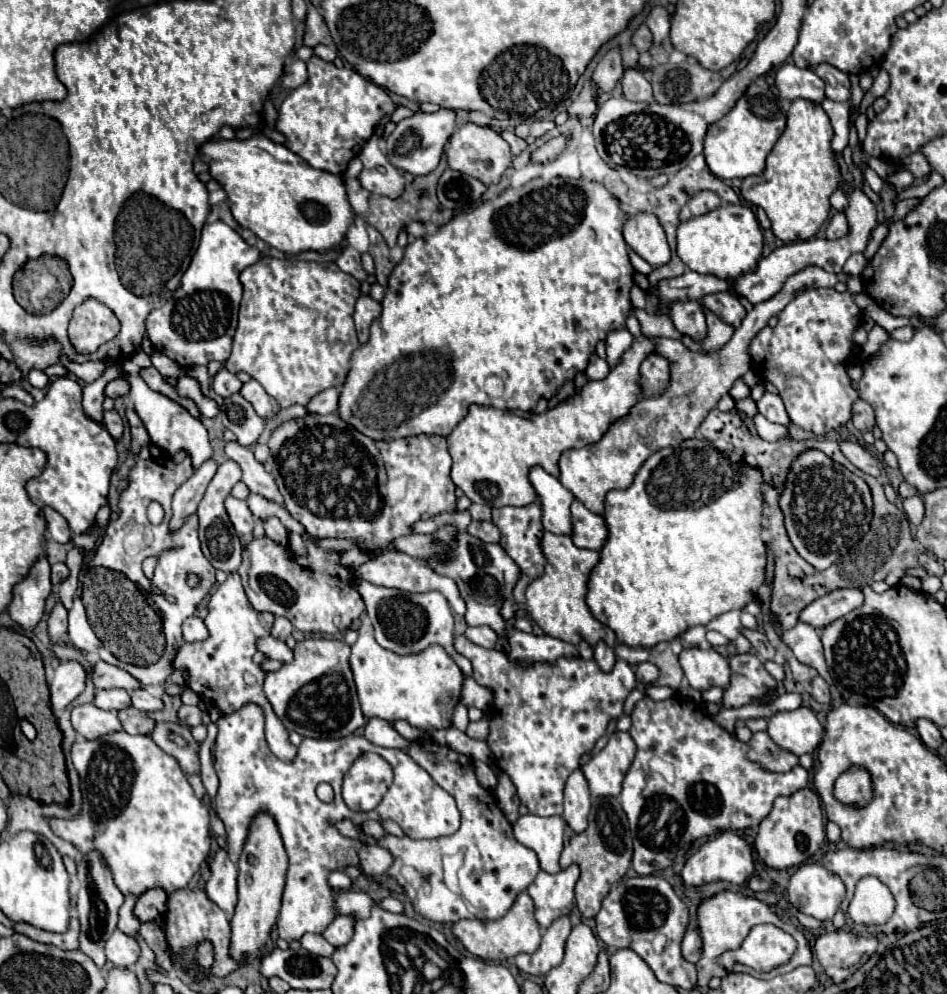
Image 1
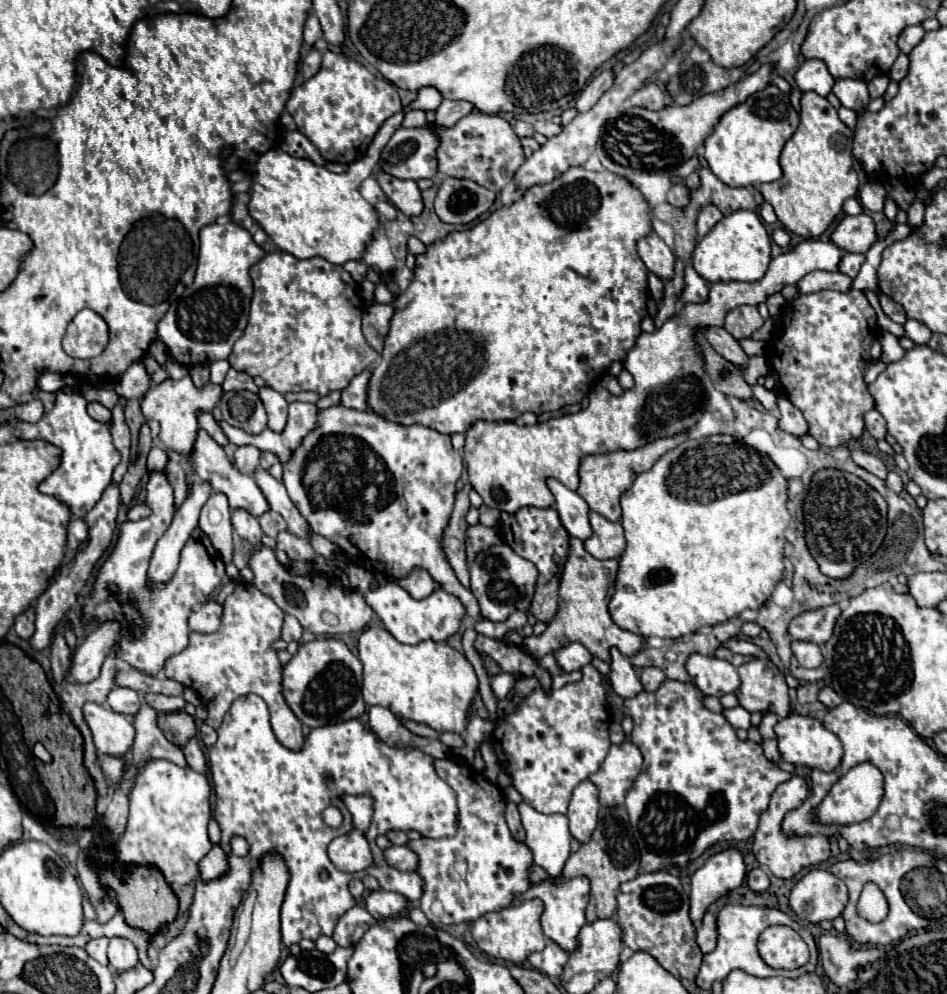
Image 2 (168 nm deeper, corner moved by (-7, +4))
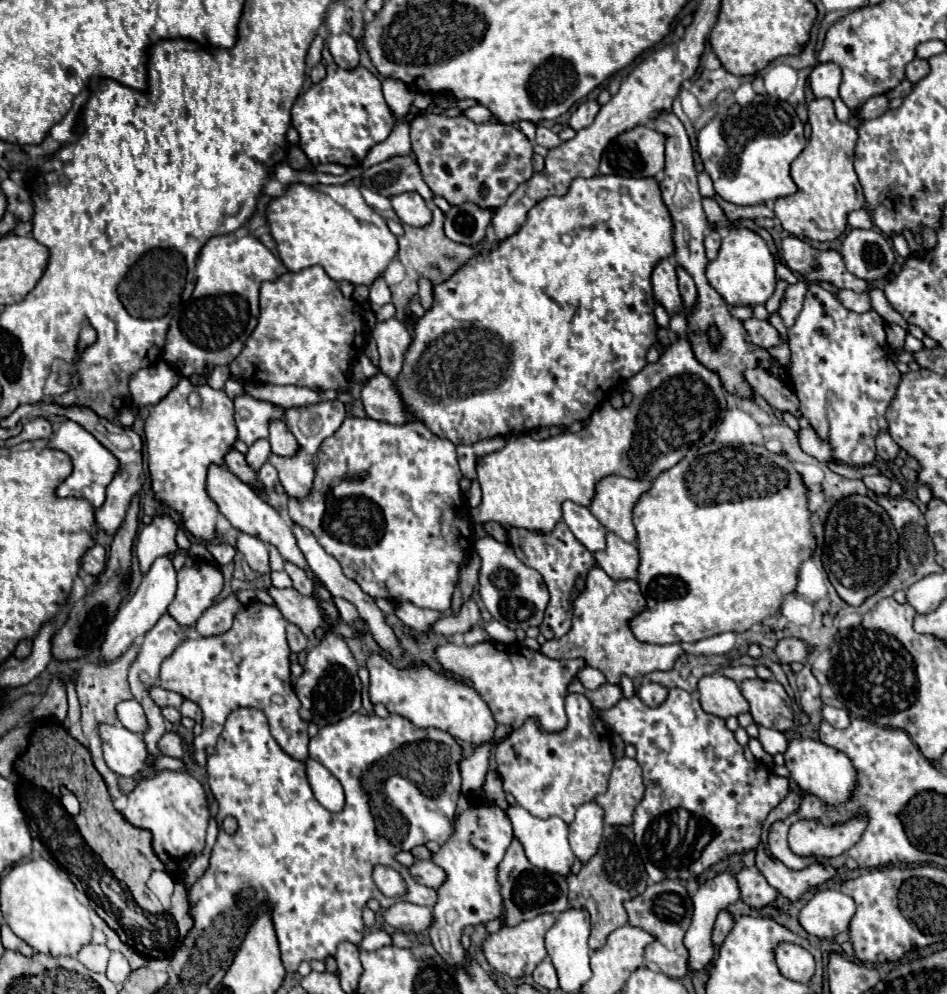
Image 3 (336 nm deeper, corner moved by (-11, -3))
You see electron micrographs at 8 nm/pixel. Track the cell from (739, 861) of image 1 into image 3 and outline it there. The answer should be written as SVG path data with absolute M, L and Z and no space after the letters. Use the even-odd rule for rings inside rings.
M720 873L716 875L714 879L706 881L704 885L700 885L700 889L696 891L696 895L692 897L694 901L694 917L692 917L692 923L686 931L686 937L684 937L684 945L688 949L688 965L692 971L702 971L704 967L708 967L714 959L714 945L712 945L712 929L714 929L714 921L716 921L716 915L726 909L730 903L736 903L740 899L740 891L738 891L738 883L734 879L732 873Z

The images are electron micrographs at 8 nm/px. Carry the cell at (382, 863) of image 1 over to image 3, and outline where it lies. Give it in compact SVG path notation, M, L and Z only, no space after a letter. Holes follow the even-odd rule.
M416 861L412 867L410 867L410 873L412 877L426 885L426 887L432 887L432 889L438 889L444 881L446 881L446 873L444 869L440 869L436 863L432 861Z

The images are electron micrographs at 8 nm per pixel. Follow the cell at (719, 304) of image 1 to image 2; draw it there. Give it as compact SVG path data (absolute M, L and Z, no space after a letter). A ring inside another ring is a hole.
M738 306L736 310L730 310L724 318L724 328L734 338L752 336L760 326L764 324L762 316L758 314L756 306Z

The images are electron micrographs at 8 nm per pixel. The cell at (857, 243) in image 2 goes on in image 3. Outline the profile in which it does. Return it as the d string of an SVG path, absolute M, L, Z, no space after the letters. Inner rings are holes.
M852 229L840 253L846 269L866 283L888 279L894 273L894 249L878 229Z

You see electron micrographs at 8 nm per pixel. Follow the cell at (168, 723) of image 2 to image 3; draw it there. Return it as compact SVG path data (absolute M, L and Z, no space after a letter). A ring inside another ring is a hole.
M164 733L158 741L158 749L162 755L168 755L168 757L174 757L174 759L180 759L184 755L184 749L182 749L182 739L178 737L178 733Z

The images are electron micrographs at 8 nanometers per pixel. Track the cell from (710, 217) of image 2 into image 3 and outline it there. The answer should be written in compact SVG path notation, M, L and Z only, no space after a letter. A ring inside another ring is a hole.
M710 231L708 237L704 239L704 245L706 245L706 255L708 255L708 259L710 259L710 261L716 259L716 253L718 253L718 249L720 249L720 235L718 235L718 231Z

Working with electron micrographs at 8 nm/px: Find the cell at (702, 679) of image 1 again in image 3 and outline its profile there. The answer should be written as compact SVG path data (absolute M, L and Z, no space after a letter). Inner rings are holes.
M706 675L698 683L700 705L706 713L728 719L748 711L748 701L742 697L740 687L722 675Z

